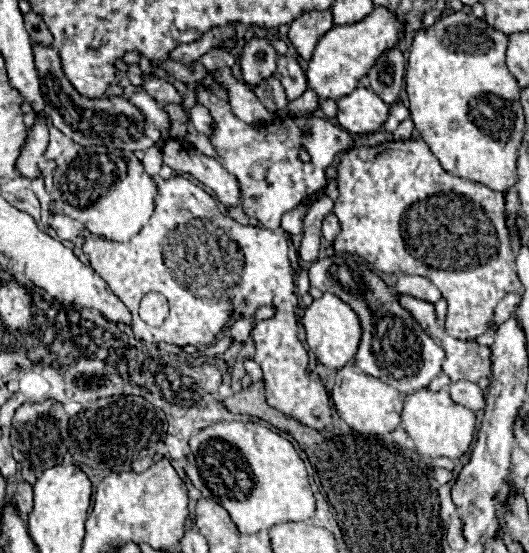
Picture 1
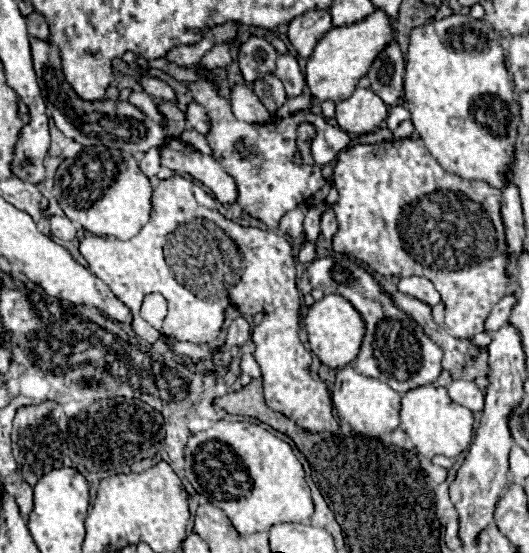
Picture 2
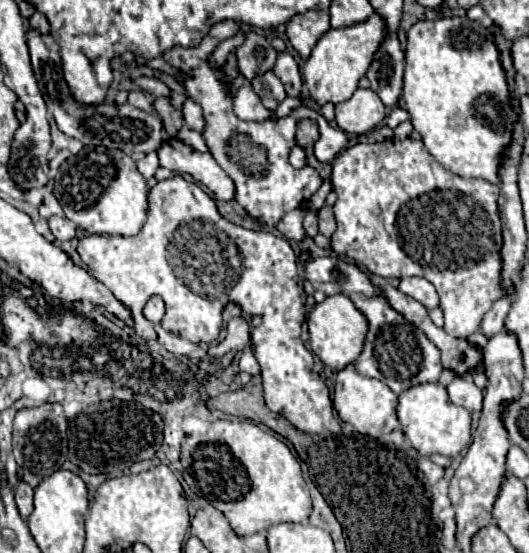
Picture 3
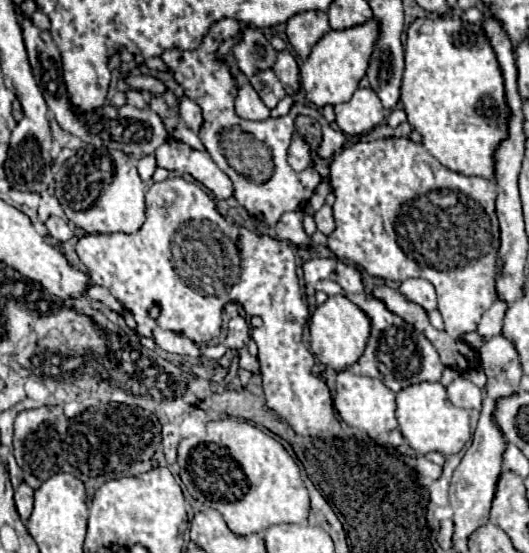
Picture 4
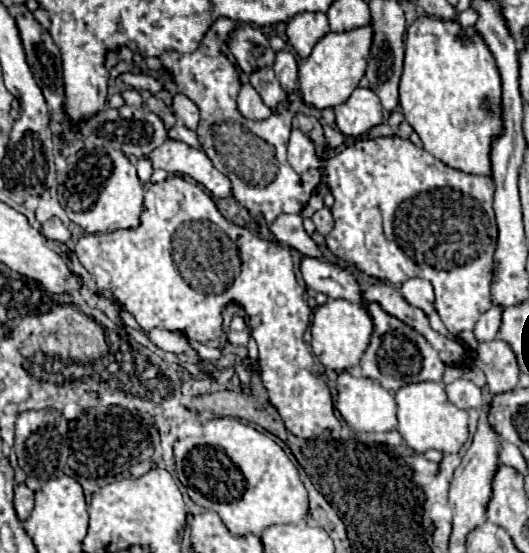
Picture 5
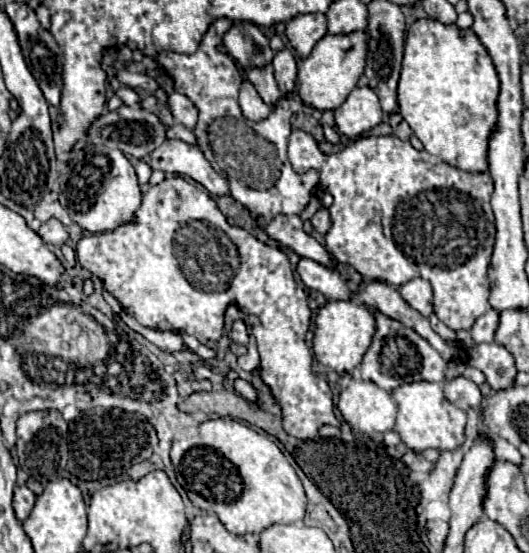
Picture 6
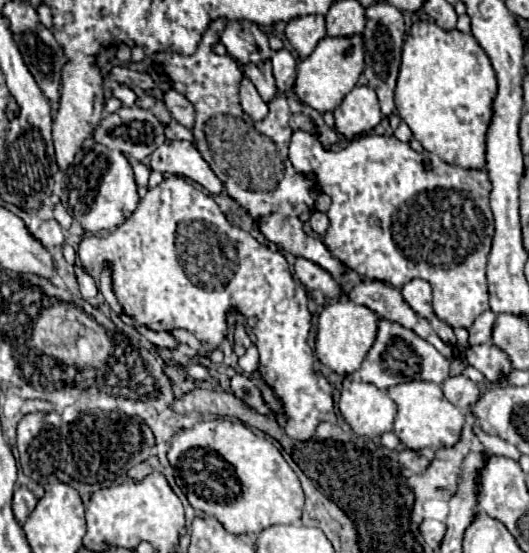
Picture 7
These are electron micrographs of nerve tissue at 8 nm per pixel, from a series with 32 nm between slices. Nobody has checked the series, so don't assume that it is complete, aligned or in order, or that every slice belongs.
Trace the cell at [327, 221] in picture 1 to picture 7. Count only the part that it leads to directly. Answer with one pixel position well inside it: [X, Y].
[319, 221]

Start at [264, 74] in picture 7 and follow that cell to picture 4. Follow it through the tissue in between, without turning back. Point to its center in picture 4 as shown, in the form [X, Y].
[269, 87]

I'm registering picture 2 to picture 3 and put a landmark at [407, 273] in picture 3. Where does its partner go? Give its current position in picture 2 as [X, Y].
[407, 273]

